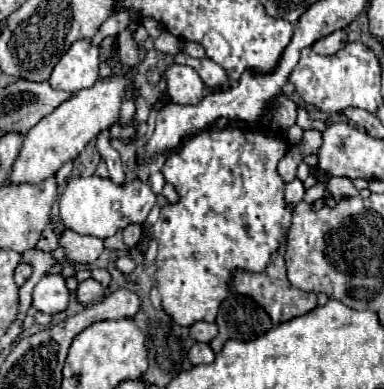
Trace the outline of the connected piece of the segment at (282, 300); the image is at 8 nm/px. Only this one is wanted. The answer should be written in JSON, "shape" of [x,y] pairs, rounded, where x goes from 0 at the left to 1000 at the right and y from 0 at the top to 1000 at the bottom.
{"shape":[[[729,648],[708,653],[703,679],[698,679],[698,689],[693,689],[682,704],[656,704],[656,699],[630,699],[630,694],[615,699],[609,715],[604,715],[599,746],[661,766],[661,771],[698,802],[698,812],[708,817],[714,833],[750,828],[750,823],[760,823],[760,817],[771,817],[771,812],[786,812],[786,807],[797,807],[797,802],[807,802],[807,797],[823,792],[823,756],[776,746],[776,740],[766,740],[766,735],[750,725],[740,663],[734,663]]]}

